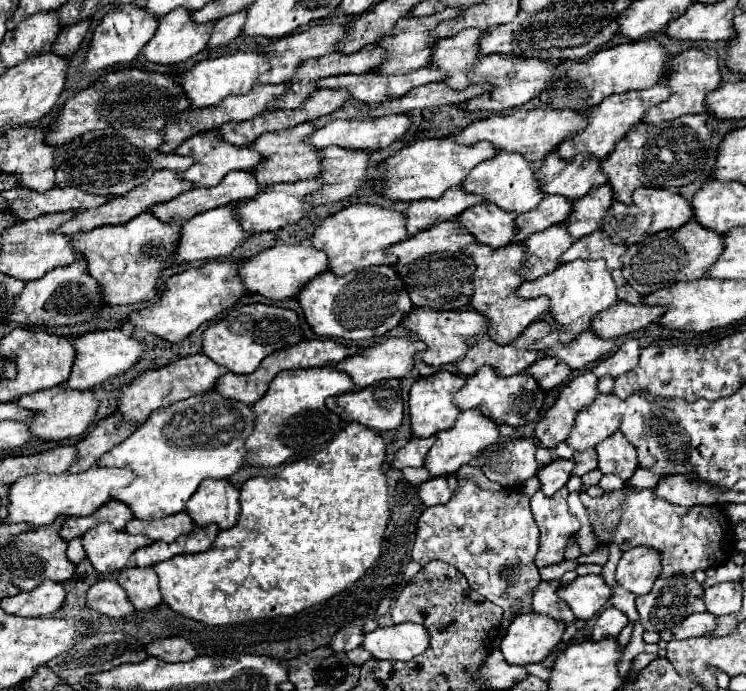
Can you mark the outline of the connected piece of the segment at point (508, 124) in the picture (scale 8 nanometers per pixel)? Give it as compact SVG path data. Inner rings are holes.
M533 109L533 111L515 111L511 115L493 115L487 119L477 119L471 125L467 125L461 133L453 135L453 141L461 145L475 145L479 141L491 143L495 149L505 151L517 151L527 161L541 163L545 155L553 151L565 137L571 137L575 131L579 133L585 127L585 115L575 115L569 109L555 111L555 109Z

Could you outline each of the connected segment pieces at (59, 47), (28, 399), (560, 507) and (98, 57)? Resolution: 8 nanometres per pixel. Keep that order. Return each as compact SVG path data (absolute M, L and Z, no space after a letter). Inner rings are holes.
M91 17L89 19L83 19L81 23L75 23L73 27L65 27L57 39L57 43L53 45L53 53L57 55L63 55L63 57L69 57L73 55L79 45L83 43L87 31L89 31L89 23L91 23Z
M53 387L31 395L23 395L21 399L17 399L17 405L27 407L35 413L33 419L27 423L27 427L29 431L33 431L33 437L41 441L61 441L61 439L83 435L83 431L89 427L99 407L91 391L77 391L77 389L63 389L63 387Z
M563 487L551 497L543 495L543 491L537 491L531 497L533 519L541 531L539 551L535 555L537 567L561 563L565 545L567 545L567 535L577 533L579 523L577 519L571 519L571 513L567 509L567 495L569 491L567 487ZM571 523L575 523L573 529L571 529Z
M135 3L113 7L103 17L99 27L95 29L89 53L87 53L85 61L81 63L79 71L83 75L91 75L91 73L95 73L95 71L99 71L103 67L113 67L117 63L131 63L139 55L139 51L145 47L145 43L155 35L157 21L159 19L153 19L153 15L149 15L143 7L137 7Z

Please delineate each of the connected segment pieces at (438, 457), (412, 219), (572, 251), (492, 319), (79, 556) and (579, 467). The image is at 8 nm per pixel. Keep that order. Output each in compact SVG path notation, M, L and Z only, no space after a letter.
M461 411L457 415L457 421L453 425L453 429L449 431L439 431L435 445L429 449L429 455L425 457L425 469L433 475L433 477L447 477L453 475L461 469L461 465L469 463L473 457L477 457L477 453L495 443L499 433L497 433L497 425L489 419L485 419L479 411Z
M457 187L447 189L437 201L435 199L413 201L403 211L403 215L407 219L407 231L409 231L409 235L417 235L419 231L433 227L433 223L437 225L441 221L449 221L481 201L483 199L479 195L465 193L463 189L457 189Z
M593 231L587 237L577 239L561 257L561 263L569 263L575 259L605 259L609 271L621 269L621 255L625 253L625 245L613 245L603 231Z
M511 243L509 247L491 249L487 245L467 245L465 255L475 259L475 275L473 275L473 295L471 295L471 307L485 315L489 319L489 339L493 339L499 345L511 343L529 323L539 319L549 309L547 297L537 299L521 299L515 295L515 289L521 285L523 277L519 275L525 247L521 243Z
M77 537L77 539L73 539L73 541L69 541L69 549L67 549L67 557L77 565L77 563L81 563L83 559L85 559L85 549L83 549L83 545L81 545L81 539Z
M589 449L589 451L583 451L583 453L575 453L573 455L573 463L575 463L573 475L579 475L579 477L583 473L595 469L597 467L597 453L595 453L595 449Z

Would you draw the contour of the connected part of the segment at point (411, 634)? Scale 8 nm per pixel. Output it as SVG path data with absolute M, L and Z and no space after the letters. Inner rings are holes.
M399 623L391 627L379 627L365 635L363 649L377 659L409 661L421 655L429 647L429 633L417 623Z

